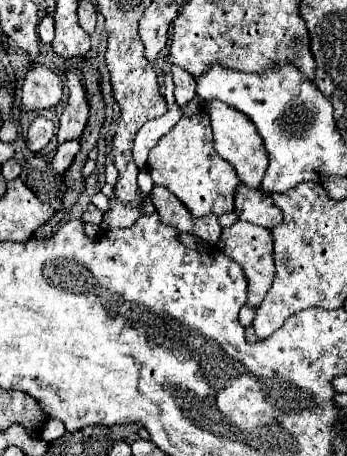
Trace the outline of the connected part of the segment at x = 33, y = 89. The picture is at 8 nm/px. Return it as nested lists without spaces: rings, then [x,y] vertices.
[[[32,62],[24,76],[20,96],[22,110],[42,110],[52,108],[62,98],[62,80],[46,66]]]

